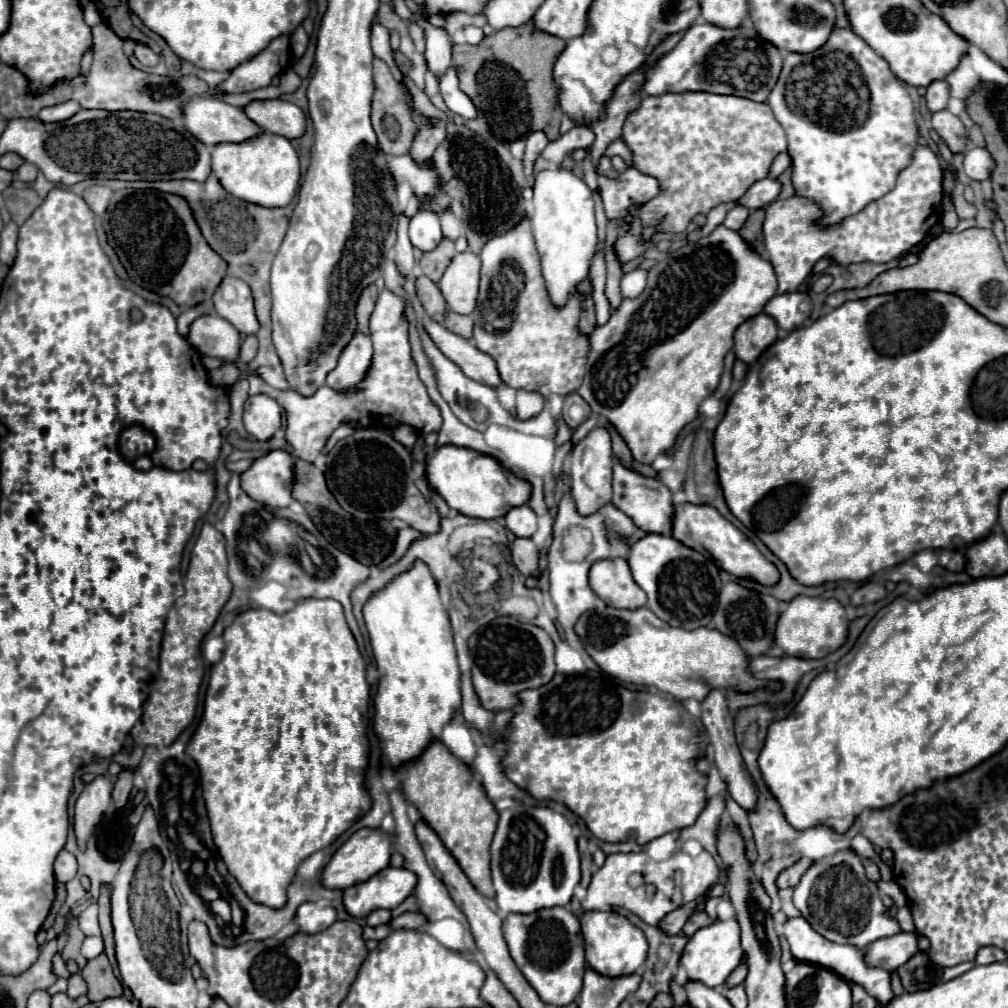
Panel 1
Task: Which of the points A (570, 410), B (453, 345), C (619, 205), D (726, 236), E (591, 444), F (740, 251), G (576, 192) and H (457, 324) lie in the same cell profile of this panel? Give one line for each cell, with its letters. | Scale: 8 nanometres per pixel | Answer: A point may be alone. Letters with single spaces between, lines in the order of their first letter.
A
B
C
D F
E
G
H

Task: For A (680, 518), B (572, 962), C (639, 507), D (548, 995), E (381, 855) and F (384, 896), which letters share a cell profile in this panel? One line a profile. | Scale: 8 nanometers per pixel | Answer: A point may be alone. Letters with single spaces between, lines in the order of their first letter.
A
B D
C
E
F

